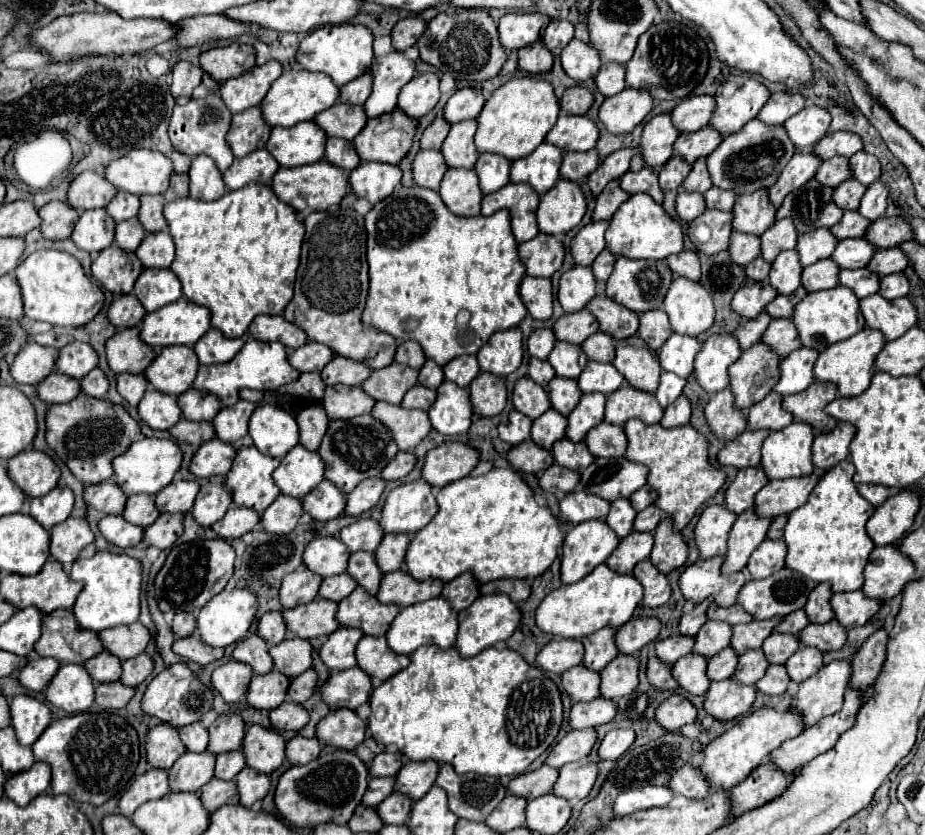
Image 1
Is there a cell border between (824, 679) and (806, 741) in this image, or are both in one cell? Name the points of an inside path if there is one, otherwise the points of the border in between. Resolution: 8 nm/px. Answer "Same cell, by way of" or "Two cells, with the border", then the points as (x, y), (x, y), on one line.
Two cells, with the border (805, 728), (815, 725), (820, 719), (834, 715), (834, 713), (839, 713), (844, 704), (844, 695), (849, 688)

